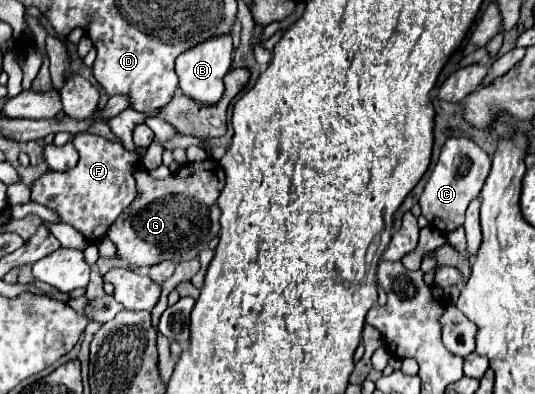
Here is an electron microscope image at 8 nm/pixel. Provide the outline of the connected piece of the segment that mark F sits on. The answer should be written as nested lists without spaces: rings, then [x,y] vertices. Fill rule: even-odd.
[[[77,133],[71,143],[75,143],[79,153],[77,165],[63,173],[43,173],[31,185],[31,199],[53,209],[63,223],[75,227],[87,241],[97,243],[135,199],[137,191],[133,173],[137,171],[141,157],[137,151],[127,151],[121,141],[109,141],[91,133]]]

